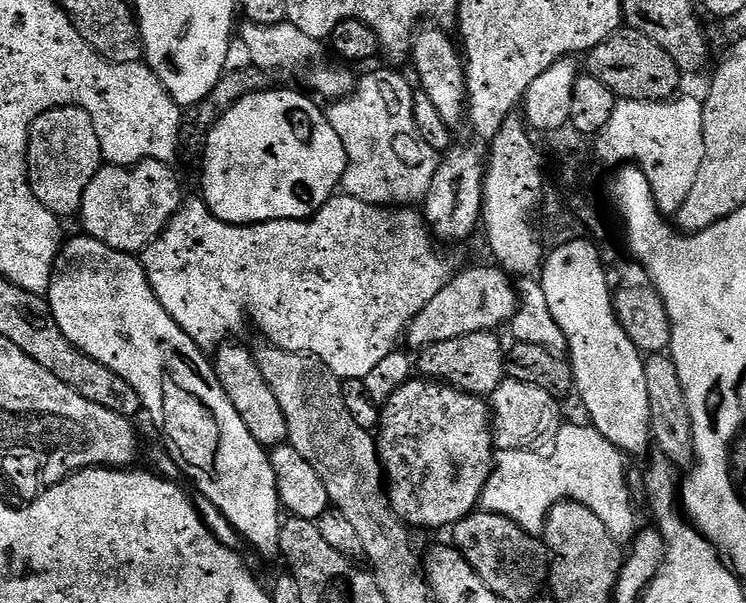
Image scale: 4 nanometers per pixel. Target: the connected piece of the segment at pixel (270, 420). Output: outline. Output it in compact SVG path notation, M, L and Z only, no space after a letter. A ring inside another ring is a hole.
M225 342L215 349L214 367L218 382L222 382L222 390L226 390L226 398L230 398L234 410L238 410L238 418L246 422L246 430L266 449L274 449L285 443L288 439L288 427L286 416L282 414L282 408L278 406L278 400L266 386L266 378L262 378L262 370L256 364L256 357L251 351L247 352L238 344Z

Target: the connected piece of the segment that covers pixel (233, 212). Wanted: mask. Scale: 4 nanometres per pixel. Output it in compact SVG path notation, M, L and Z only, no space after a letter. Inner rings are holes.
M275 90L255 92L239 100L234 107L226 110L226 114L222 114L222 118L210 130L208 141L202 149L202 157L204 156L204 193L202 193L202 199L213 216L216 216L222 222L237 226L242 224L265 224L271 220L307 220L327 200L337 195L338 189L343 185L344 171L348 165L346 146L342 146L342 138L338 138L334 126L330 126L325 109L323 107L319 108L315 104L317 101L311 95L308 96L303 96L300 92L275 92Z

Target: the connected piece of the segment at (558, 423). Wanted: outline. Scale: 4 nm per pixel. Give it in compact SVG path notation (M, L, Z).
M505 378L490 397L492 409L492 443L500 452L522 450L539 452L551 449L562 427L561 401L530 382L518 382Z

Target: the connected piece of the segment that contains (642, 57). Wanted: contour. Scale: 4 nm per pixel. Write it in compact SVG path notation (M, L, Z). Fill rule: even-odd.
M618 30L610 38L606 38L597 48L587 53L587 71L594 78L606 82L612 93L626 100L670 100L681 91L680 68L658 46L658 42L650 42L646 34L631 30Z

